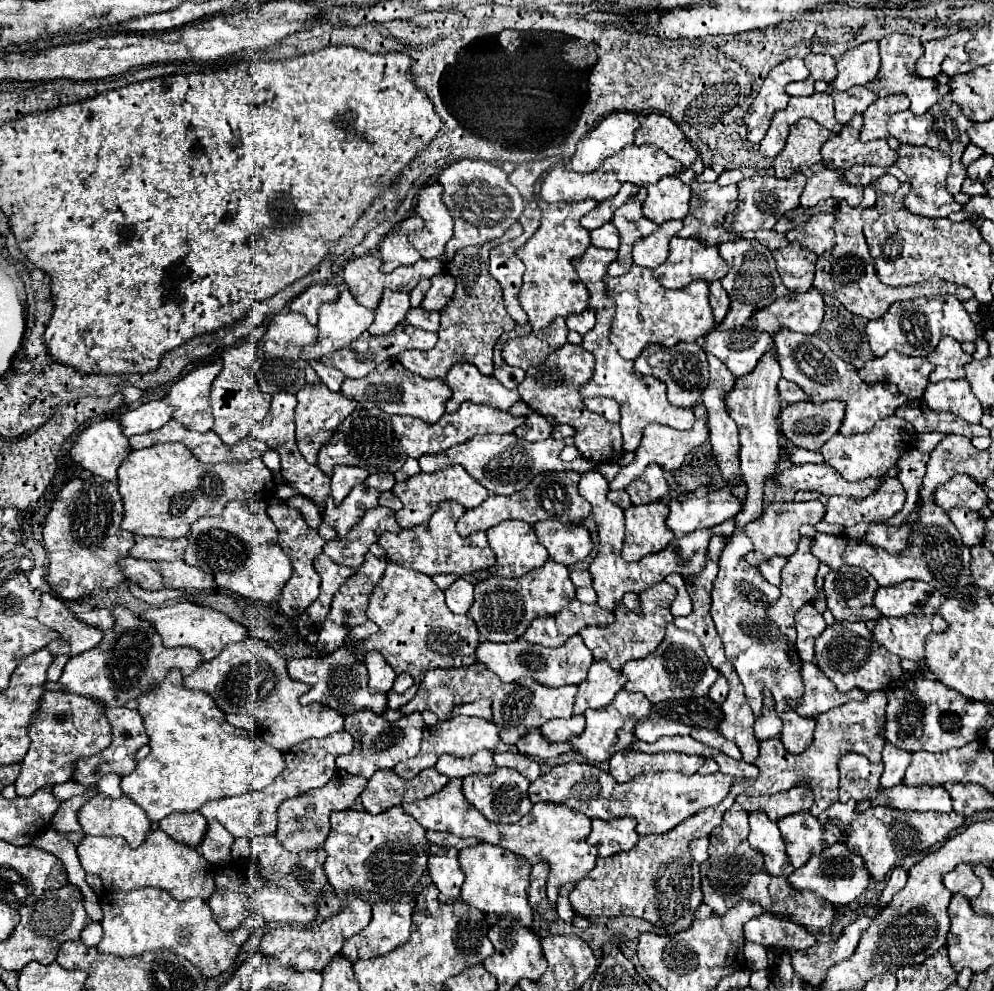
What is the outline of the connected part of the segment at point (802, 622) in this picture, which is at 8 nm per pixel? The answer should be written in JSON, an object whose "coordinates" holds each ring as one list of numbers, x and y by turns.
{"coordinates":[[806,604,796,614,796,648,802,662,814,662,814,638,820,636,826,628,822,614,812,606]]}

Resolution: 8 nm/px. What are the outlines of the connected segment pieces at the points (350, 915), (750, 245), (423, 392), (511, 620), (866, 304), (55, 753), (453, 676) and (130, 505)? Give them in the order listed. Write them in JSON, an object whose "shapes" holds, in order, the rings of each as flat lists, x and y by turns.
{"shapes":[[[340,898,340,900,328,900,326,906,344,906,340,912,332,914,330,918,326,918,320,926,314,926,314,928,302,928,302,930,296,930,296,928,276,928,276,930,268,930,264,936,262,936,262,944,260,944,260,950,266,954,266,956,272,956,272,958,278,958,282,966,288,966,292,970,318,970,322,972,326,968,326,962,330,962,330,958,334,958,340,948,342,948,342,942,354,934,358,934,360,930,364,930,372,918,370,914,370,904,362,898]],[[754,238,730,240,730,242,720,244,718,248,720,248,720,256,730,266,730,272,720,280,722,284,720,282,710,282,710,306,712,306,712,312,714,312,716,322,720,322,716,326,716,330,732,330,734,326,744,326,746,320,756,310,766,308,770,302,774,302,778,298,784,298,784,296,792,296,794,294,788,288,784,288,784,284,780,282,780,276,776,272,776,262,772,258,772,252,766,250,766,246,758,244]],[[386,360,378,364,364,378,358,378,358,380,346,378,342,384,342,394,368,408,380,408,388,414,410,414,428,424,434,424,446,412,444,404,450,398,450,388,446,386,444,380,422,378,422,376,410,374,406,368,400,366,398,360]],[[548,560,542,568,534,568,522,578,490,578,476,584,476,600,470,614,478,626,482,640,512,642,520,638,530,622,544,614,556,614,568,606,576,594,576,586,570,580,570,572,564,564]],[[856,207,848,213,837,215,836,224,834,224,836,244,832,250,818,256,816,270,814,270,814,288,818,288,822,294,830,294,830,296,838,298,846,306,846,310,850,310,856,316,868,318,868,320,882,318,882,314,888,310,888,306,898,302,898,300,942,294,954,295,958,300,968,300,968,298,974,297,974,292,970,288,952,284,952,282,939,276,932,276,927,282,898,287,882,284,874,272,872,256,870,256,870,250,868,250,866,240,864,240,863,227,865,222,868,222,868,217,870,220,880,217,876,207]],[[46,692,40,702,40,714,30,726,30,750,22,760,22,772,16,778,16,794,32,796,50,784,62,784,72,778,80,758,94,756,112,742,110,722,104,718,104,704,66,692]],[[476,662,472,666,454,668,454,670,430,670,426,672,422,684,418,686,416,696,400,708,404,714,412,712,434,712,440,720,446,720,454,708,454,704,468,704,478,698,490,698,492,700,492,712,494,712,494,724,500,728,500,740,508,746,516,744,518,738,522,738,530,728,540,728,544,722,554,718,570,718,572,706,574,706,576,686,562,686,562,688,548,688,540,682,534,682,532,678,518,678,510,684,504,684,494,672,486,670,482,662]],[[178,420,166,422,166,426,150,432,148,436,132,436,130,446,142,450,132,450,132,454,118,468,118,484,124,500,122,528,140,536,162,536,174,540,186,536,198,518,218,516,232,500,260,498,268,502,276,494,276,480,272,472,262,464,260,456,269,447,256,438,243,438,237,444,242,444,243,461,232,460,232,448,226,446,212,430,206,434,190,432]]]}

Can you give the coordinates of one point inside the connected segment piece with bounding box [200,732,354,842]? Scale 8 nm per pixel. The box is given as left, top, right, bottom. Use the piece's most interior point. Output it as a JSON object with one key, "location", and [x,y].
{"location":[311,764]}

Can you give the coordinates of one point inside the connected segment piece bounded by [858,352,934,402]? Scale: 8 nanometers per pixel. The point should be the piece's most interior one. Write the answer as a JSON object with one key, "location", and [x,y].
{"location":[910,374]}

